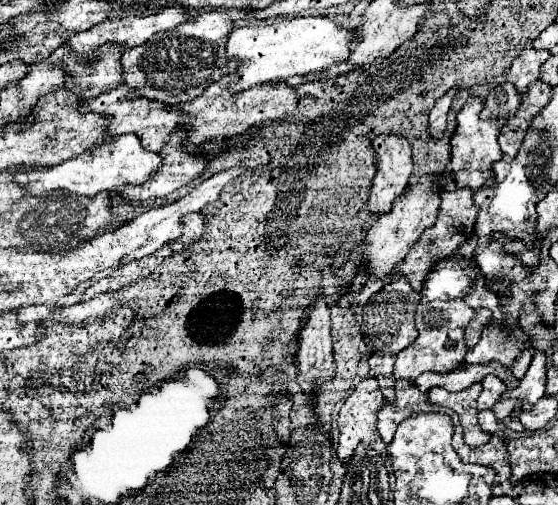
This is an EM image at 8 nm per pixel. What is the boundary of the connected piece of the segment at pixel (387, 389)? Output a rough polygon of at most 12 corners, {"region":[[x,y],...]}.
{"region":[[371,354],[371,376],[385,398],[393,398],[391,354]]}

